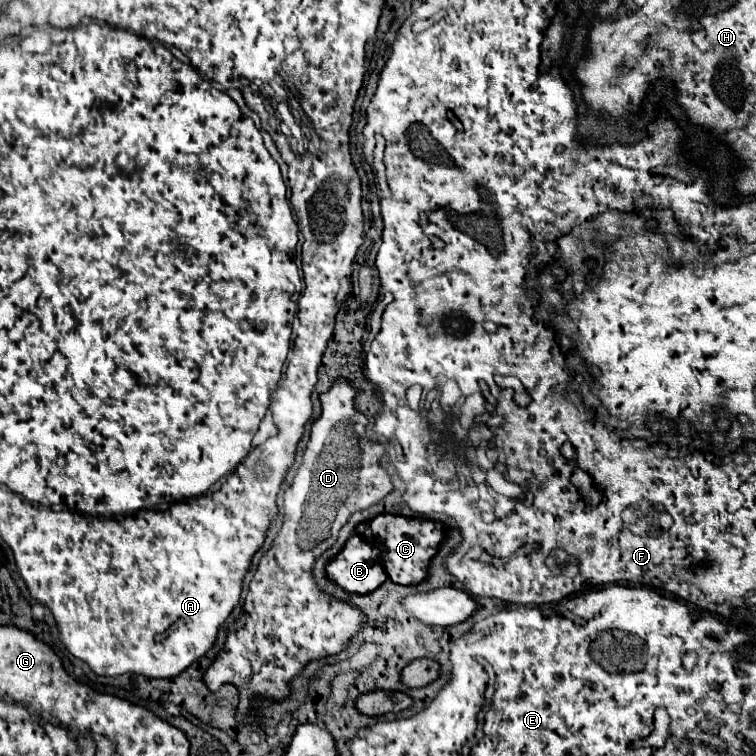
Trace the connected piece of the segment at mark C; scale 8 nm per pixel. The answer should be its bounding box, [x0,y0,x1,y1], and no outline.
[355,514,443,584]

